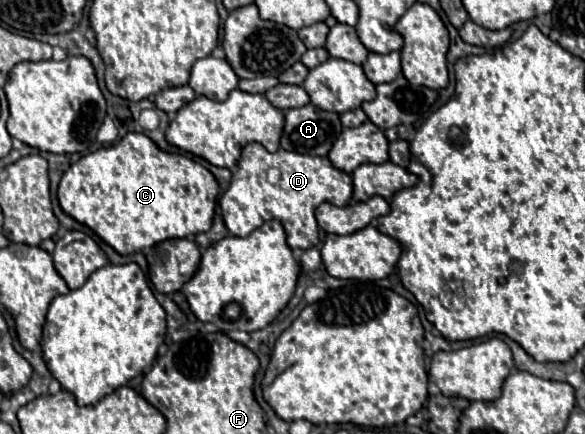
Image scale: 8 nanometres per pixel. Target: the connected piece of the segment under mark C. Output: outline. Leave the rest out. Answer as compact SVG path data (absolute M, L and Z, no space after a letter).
M128 133L112 147L102 147L76 161L60 179L58 203L66 215L90 227L106 245L120 255L130 255L166 239L184 239L210 229L218 197L212 173L180 153L160 151L144 133Z

